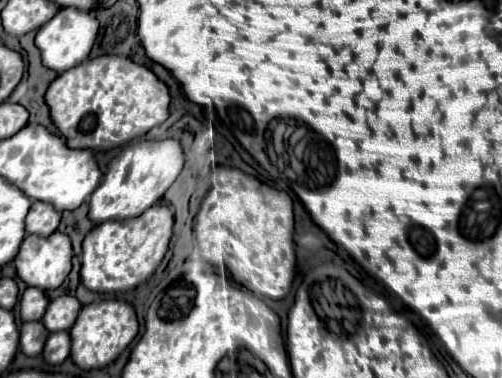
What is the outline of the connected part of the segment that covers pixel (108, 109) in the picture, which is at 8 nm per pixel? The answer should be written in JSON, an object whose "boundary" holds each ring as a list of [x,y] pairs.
{"boundary":[[[103,55],[61,73],[47,89],[47,105],[51,107],[51,119],[65,137],[69,147],[75,149],[113,149],[125,145],[137,137],[143,137],[149,129],[161,125],[169,117],[169,89],[147,67],[133,63],[129,57]]]}

